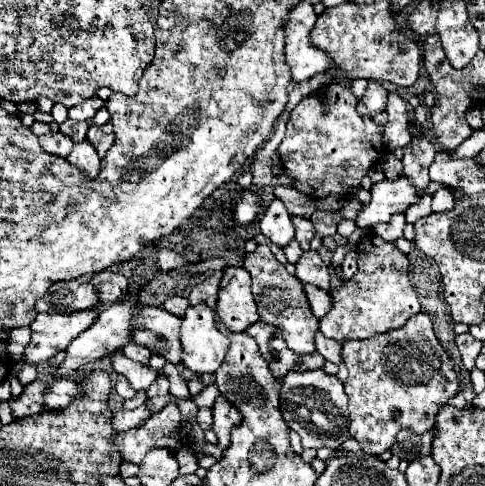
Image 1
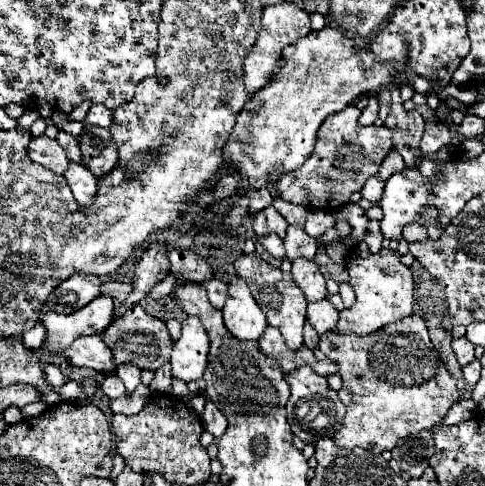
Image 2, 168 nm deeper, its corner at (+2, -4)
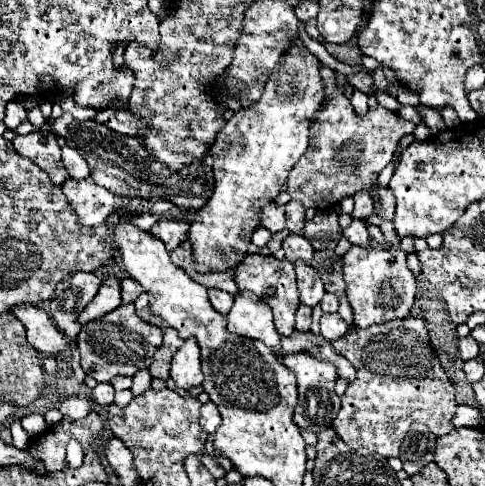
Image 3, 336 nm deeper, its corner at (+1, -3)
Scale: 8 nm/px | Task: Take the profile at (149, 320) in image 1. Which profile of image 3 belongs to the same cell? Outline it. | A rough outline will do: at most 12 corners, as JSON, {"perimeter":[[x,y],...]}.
{"perimeter":[[120,305],[78,333],[98,383],[152,365],[164,331]]}

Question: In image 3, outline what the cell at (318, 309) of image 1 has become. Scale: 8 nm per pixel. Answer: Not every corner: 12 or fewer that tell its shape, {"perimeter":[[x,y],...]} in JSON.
{"perimeter":[[324,313],[320,333],[324,339],[338,339],[348,323],[338,313]]}

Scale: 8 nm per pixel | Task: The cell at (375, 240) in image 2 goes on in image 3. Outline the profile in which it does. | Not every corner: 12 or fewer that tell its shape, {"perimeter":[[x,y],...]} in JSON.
{"perimeter":[[354,219],[342,235],[352,245],[368,245],[370,233],[362,219]]}

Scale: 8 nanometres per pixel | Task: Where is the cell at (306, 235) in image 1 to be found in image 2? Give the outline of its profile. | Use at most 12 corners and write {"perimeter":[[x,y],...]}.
{"perimeter":[[289,226],[283,246],[289,260],[313,260],[317,242],[303,228]]}

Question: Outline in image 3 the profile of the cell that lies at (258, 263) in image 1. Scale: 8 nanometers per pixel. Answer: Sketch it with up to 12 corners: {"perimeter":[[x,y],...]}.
{"perimeter":[[246,255],[234,269],[238,287],[274,313],[276,331],[294,331],[300,305],[288,259]]}

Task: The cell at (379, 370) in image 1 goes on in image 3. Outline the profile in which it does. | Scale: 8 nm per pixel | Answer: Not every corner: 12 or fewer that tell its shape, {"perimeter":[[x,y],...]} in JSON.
{"perimeter":[[420,317],[332,341],[356,369],[332,429],[398,457],[452,431],[456,391]]}

